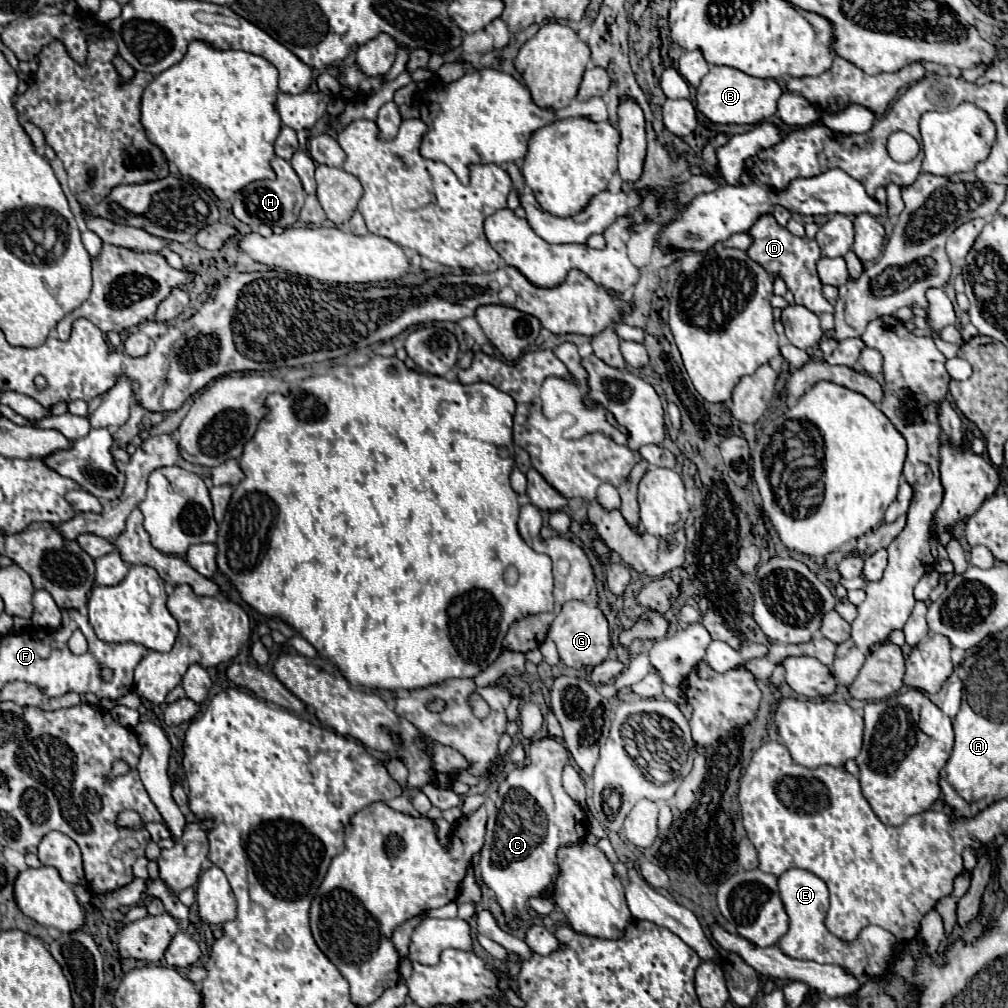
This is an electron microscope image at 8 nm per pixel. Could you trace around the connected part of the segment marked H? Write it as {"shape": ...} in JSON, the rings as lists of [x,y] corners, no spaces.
{"shape":[[[275,157],[271,161],[275,173],[277,173],[277,179],[275,181],[255,181],[255,183],[249,183],[245,189],[241,189],[235,199],[233,199],[233,215],[247,223],[249,227],[259,227],[259,225],[269,225],[269,227],[293,227],[297,223],[297,213],[295,213],[295,205],[299,199],[305,197],[303,193],[303,187],[301,187],[301,181],[297,179],[297,173],[293,171],[293,167],[289,165],[289,161],[281,159],[281,157]]]}

